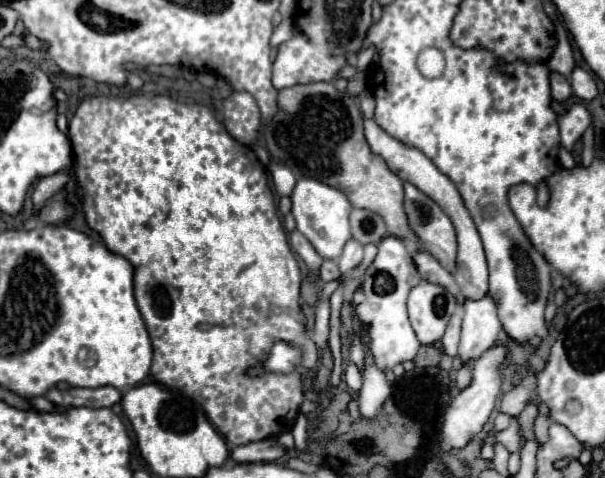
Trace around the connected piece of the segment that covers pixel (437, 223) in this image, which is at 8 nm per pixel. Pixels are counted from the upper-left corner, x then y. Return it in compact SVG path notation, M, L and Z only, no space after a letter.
M404 182L404 208L412 230L420 238L420 248L438 258L446 270L454 272L456 232L452 220L410 182Z

